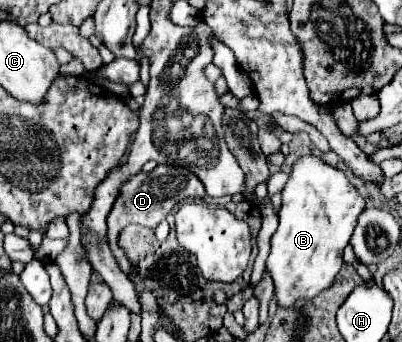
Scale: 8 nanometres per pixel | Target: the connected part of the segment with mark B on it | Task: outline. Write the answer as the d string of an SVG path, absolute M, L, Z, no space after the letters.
M316 155L298 157L282 189L280 223L272 235L272 249L266 261L276 285L276 299L282 307L292 305L296 297L314 297L334 281L342 267L342 251L362 211L364 199L340 169L324 163Z

